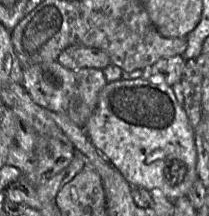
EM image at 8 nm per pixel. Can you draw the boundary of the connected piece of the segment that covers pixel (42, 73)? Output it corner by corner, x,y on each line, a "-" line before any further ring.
58,62
43,63
23,68
22,86
39,106
68,117
83,126
96,107
99,92
107,84
103,71
95,68
68,69

